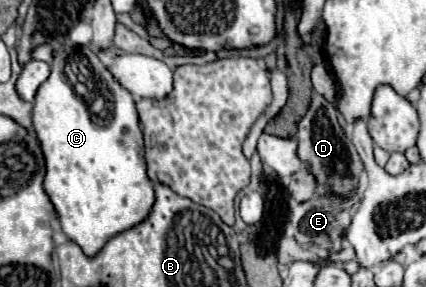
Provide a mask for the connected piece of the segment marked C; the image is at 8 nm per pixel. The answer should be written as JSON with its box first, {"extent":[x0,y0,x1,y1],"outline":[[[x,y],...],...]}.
{"extent":[33,45,155,257],"outline":[[[73,45],[55,49],[51,75],[39,87],[35,97],[33,129],[45,157],[47,173],[43,179],[43,189],[57,211],[63,233],[69,241],[77,243],[87,257],[95,257],[109,237],[115,237],[117,233],[123,233],[149,217],[155,193],[153,183],[147,177],[143,131],[133,95],[113,79],[113,75],[89,47]]]}

